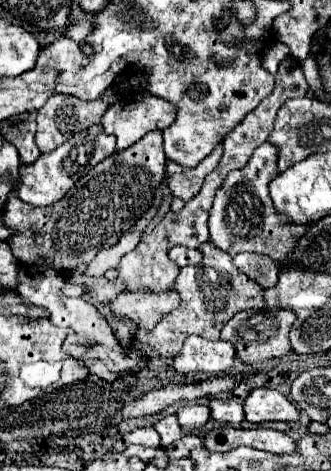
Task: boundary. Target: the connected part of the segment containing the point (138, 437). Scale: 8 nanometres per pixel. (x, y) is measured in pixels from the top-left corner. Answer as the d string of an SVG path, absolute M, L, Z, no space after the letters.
M149 426L149 428L137 428L137 430L129 432L129 434L123 434L121 440L127 446L129 444L141 444L141 446L151 446L151 448L159 446L159 434L155 432L153 426Z

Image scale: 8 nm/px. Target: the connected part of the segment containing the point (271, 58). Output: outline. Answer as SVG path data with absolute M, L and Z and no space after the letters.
M275 42L269 50L267 50L267 54L265 54L265 58L263 58L263 66L267 68L267 70L271 70L271 72L277 72L277 66L283 62L283 58L287 58L289 56L289 52L287 52L287 48L285 48L285 44L283 42Z

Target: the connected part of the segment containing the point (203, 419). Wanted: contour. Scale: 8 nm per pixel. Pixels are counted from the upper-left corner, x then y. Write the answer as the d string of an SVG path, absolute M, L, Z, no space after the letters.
M189 404L189 406L183 406L177 410L177 418L179 418L179 424L183 430L191 432L191 430L197 430L201 426L207 424L207 420L211 418L209 416L209 406L205 404Z

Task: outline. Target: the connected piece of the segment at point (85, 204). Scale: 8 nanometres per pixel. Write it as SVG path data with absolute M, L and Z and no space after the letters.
M149 132L133 146L119 150L111 154L107 160L99 162L95 168L91 168L85 176L81 176L75 182L75 188L63 196L63 200L55 202L53 206L35 208L23 200L19 200L15 194L11 194L5 202L5 218L3 222L9 228L15 228L17 234L11 236L9 246L13 250L13 256L19 260L19 264L51 264L51 268L57 268L57 272L69 272L77 264L89 264L97 252L111 244L117 244L119 236L123 236L135 222L149 210L153 192L163 184L165 178L165 152L163 152L163 136L161 132Z

